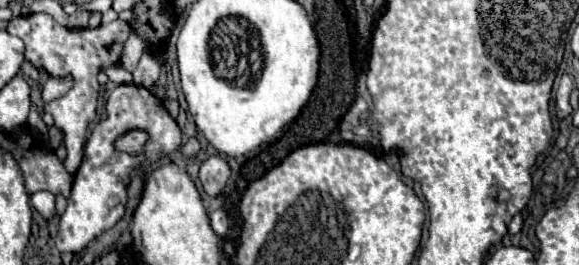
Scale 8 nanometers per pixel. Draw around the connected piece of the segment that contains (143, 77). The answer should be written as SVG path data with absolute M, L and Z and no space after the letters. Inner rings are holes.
M143 53L137 69L133 71L133 83L143 85L143 87L149 89L159 77L161 77L161 67L157 65L157 61L153 61L151 55Z

